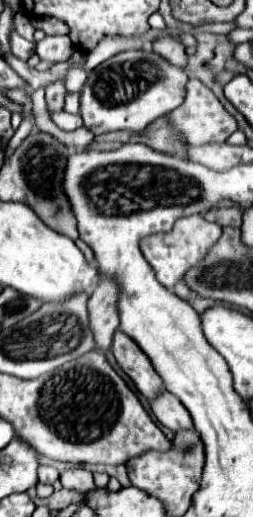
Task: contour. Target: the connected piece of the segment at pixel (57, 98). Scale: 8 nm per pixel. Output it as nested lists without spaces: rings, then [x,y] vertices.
[[[54,82],[46,88],[46,104],[48,104],[48,112],[52,114],[54,110],[62,110],[64,108],[64,96],[66,96],[66,88],[64,82]]]

